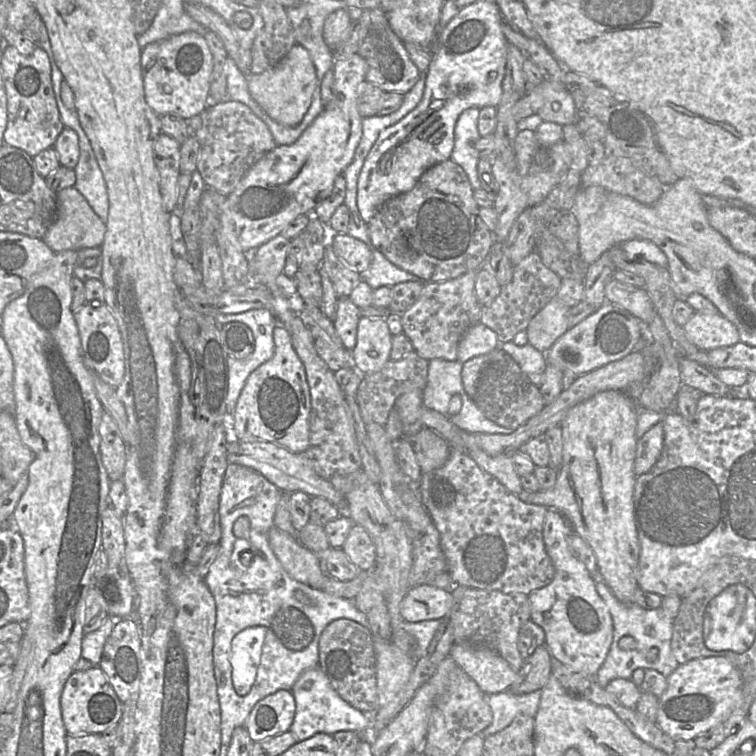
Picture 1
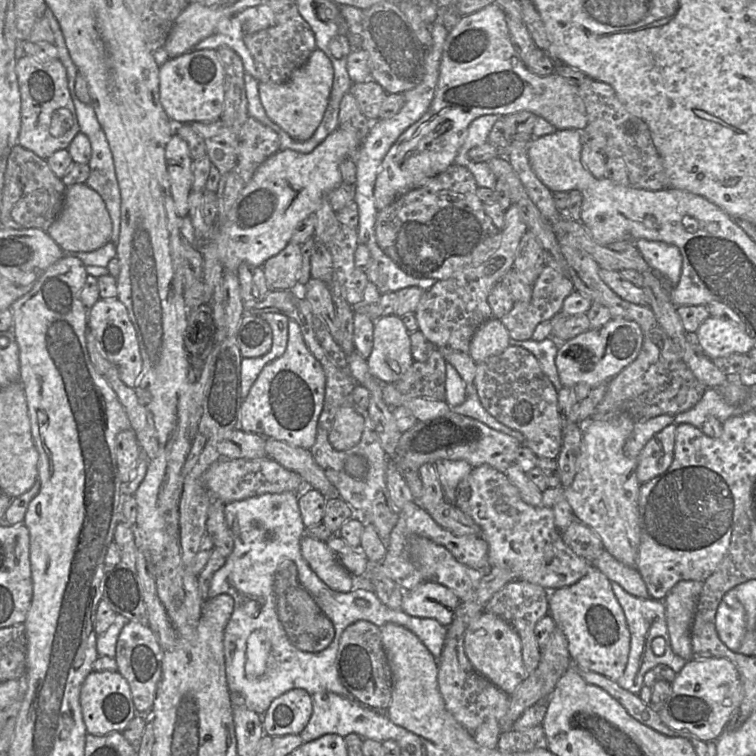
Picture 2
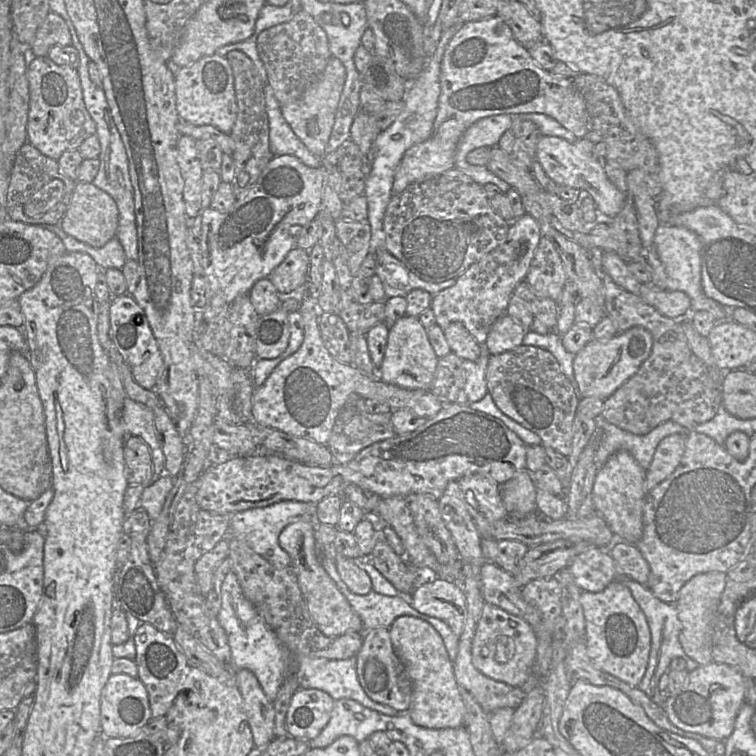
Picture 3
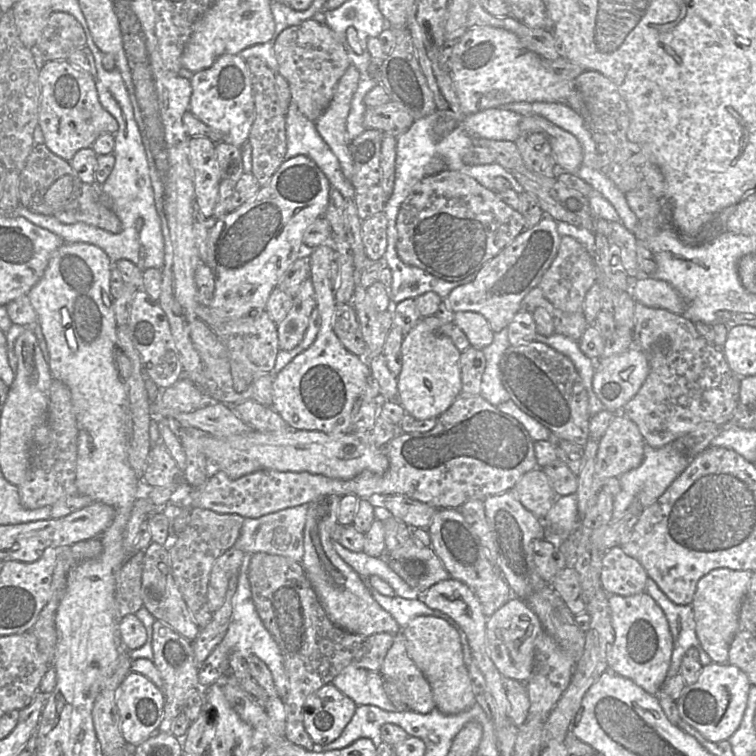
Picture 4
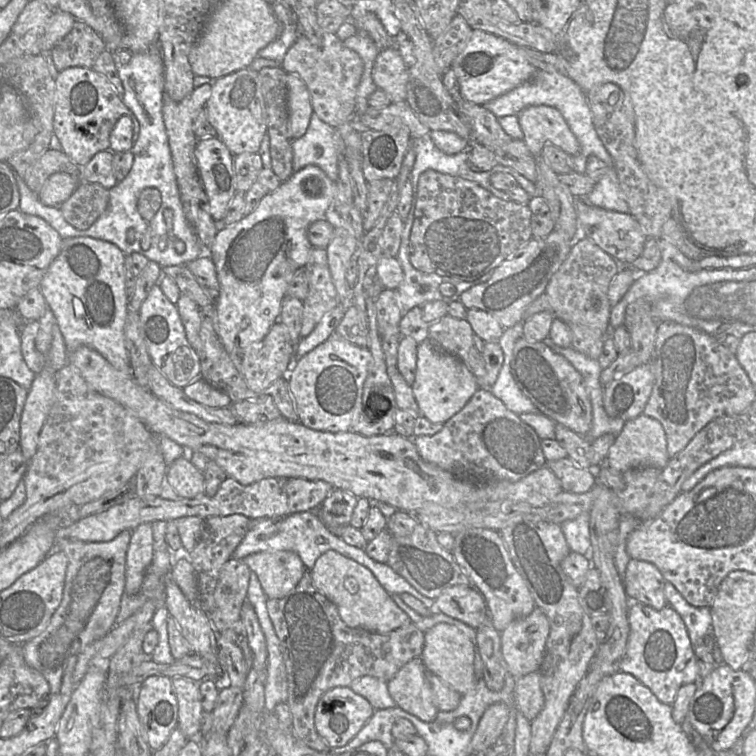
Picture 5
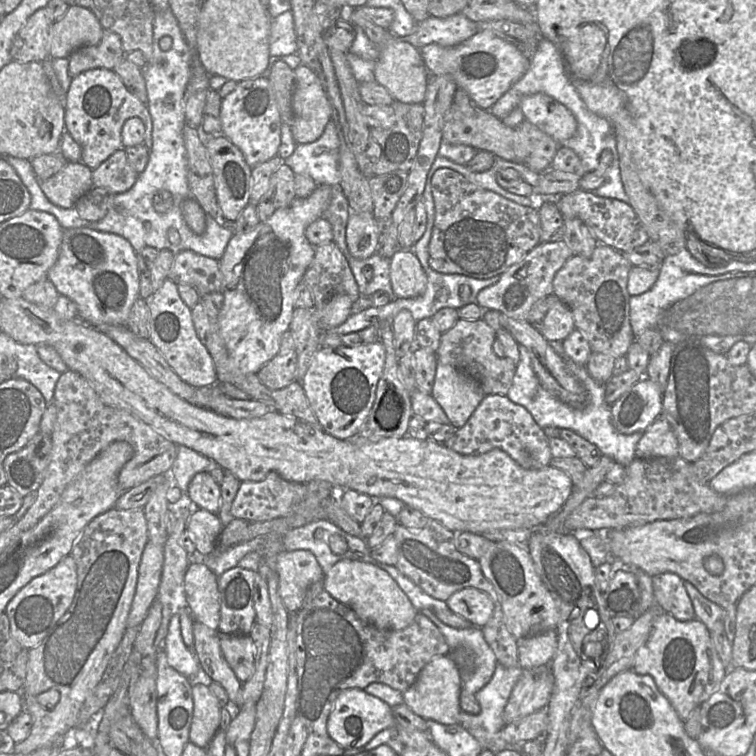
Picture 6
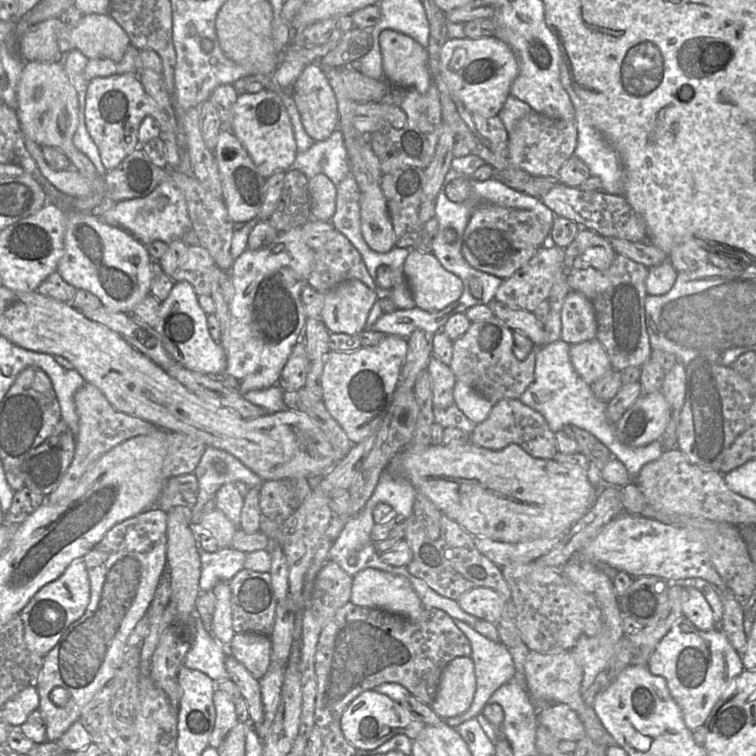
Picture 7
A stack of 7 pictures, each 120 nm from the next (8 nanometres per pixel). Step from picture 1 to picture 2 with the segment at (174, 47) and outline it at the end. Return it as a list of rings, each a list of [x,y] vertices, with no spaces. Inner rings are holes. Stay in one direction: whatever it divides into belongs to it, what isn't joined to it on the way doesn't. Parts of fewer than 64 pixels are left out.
[[[199,49],[170,58],[159,69],[160,102],[175,124],[214,122],[224,110],[224,68],[216,50]]]

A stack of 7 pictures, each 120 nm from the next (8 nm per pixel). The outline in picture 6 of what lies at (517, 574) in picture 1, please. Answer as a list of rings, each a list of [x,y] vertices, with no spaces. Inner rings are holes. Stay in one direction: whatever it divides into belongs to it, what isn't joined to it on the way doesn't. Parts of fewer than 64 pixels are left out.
[[[663,573],[651,579],[655,604],[680,621],[695,619],[691,599],[680,576],[674,573]]]

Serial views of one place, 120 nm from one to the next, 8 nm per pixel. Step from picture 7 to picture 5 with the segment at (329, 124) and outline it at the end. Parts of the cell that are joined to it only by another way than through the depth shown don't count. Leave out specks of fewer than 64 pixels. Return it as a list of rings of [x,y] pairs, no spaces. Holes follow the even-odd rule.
[[[287,73],[286,87],[288,129],[292,141],[292,139],[298,139],[306,133],[313,115],[313,108],[309,90],[299,76]]]

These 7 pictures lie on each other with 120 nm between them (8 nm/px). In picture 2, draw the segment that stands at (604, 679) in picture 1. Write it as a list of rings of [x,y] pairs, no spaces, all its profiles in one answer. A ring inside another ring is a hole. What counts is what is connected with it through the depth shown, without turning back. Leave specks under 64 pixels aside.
[[[611,583],[613,594],[624,612],[630,633],[630,650],[627,664],[623,674],[616,680],[616,682],[621,688],[633,693],[638,693],[644,686],[643,678],[647,671],[653,671],[653,668],[658,665],[665,665],[675,673],[678,673],[686,664],[687,660],[677,655],[672,650],[663,601],[655,600],[651,597],[643,599],[632,596],[616,583]],[[658,637],[665,640],[664,652],[661,655],[656,655],[652,648],[654,639]]]

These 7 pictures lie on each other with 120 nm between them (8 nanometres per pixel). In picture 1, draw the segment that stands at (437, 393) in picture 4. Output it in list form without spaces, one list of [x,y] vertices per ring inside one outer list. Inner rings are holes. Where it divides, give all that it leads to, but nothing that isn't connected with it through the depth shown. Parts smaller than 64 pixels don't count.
[[[361,316],[356,345],[350,351],[354,366],[363,374],[381,370],[390,360],[392,336],[386,319]]]

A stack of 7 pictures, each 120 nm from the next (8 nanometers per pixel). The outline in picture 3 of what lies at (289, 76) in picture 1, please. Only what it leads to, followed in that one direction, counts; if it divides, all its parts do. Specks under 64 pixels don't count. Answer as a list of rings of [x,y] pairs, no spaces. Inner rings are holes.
[[[332,56],[320,77],[296,100],[283,104],[282,115],[310,152],[323,158],[335,122],[337,107],[346,80],[343,63]]]

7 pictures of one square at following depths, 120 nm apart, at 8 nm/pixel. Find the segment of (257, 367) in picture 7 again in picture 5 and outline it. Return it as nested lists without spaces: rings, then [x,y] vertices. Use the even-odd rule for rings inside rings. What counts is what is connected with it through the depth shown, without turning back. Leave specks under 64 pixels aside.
[[[307,165],[294,171],[278,188],[267,194],[252,212],[238,222],[218,230],[210,247],[210,258],[215,264],[220,286],[219,296],[214,300],[215,328],[237,367],[244,349],[263,340],[270,328],[278,322],[289,283],[309,263],[313,247],[307,237],[307,229],[313,222],[324,218],[334,198],[335,181],[318,166]]]

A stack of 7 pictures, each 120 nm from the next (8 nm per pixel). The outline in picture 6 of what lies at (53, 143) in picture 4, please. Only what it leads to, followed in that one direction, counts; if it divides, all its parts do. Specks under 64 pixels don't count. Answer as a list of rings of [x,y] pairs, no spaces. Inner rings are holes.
[[[93,69],[82,72],[72,78],[70,87],[65,93],[65,130],[81,147],[81,162],[90,169],[96,169],[114,152],[125,149],[122,145],[121,132],[124,123],[133,117],[140,118],[146,128],[144,144],[151,147],[152,120],[147,104],[139,100],[123,84],[112,69]]]

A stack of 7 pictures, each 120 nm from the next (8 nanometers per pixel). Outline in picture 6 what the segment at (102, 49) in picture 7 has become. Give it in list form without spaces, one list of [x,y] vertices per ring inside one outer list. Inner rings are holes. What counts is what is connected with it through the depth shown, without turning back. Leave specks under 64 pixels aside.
[[[77,5],[70,6],[66,14],[53,22],[50,29],[50,59],[68,58],[74,51],[85,46],[98,44],[105,30],[98,18],[90,8],[83,8]]]

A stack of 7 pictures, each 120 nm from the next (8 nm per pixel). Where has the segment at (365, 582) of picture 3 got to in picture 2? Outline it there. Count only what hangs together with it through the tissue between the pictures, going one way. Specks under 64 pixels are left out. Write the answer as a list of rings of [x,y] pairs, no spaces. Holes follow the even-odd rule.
[[[304,536],[300,546],[304,559],[328,587],[338,592],[352,590],[353,576],[337,562],[325,541]]]

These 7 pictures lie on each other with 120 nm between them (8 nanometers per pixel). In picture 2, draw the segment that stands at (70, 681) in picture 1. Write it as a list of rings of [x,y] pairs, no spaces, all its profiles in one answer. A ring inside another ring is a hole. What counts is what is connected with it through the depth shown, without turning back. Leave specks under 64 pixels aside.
[[[92,671],[81,687],[80,705],[86,730],[92,735],[122,732],[137,715],[130,686],[116,671]]]

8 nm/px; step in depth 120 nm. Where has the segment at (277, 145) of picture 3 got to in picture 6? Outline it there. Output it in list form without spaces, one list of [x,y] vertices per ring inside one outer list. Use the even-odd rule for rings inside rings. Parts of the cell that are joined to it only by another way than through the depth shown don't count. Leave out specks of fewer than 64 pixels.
[[[330,120],[321,137],[311,143],[298,144],[294,136],[296,149],[285,159],[296,175],[311,177],[318,185],[338,187],[341,176],[339,169],[339,138],[337,129]]]

